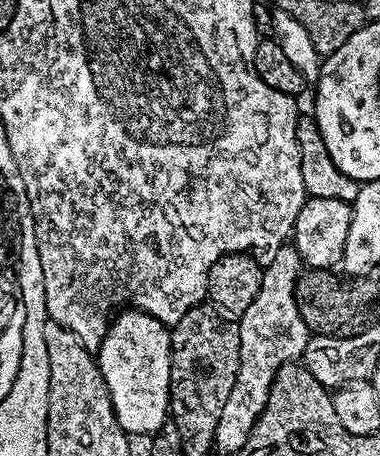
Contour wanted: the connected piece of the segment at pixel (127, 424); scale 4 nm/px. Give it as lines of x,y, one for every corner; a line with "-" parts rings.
131,308
115,317
99,348
98,361
116,419
125,434
151,436
160,431
164,422
169,421
171,359
172,335
163,322
142,310

